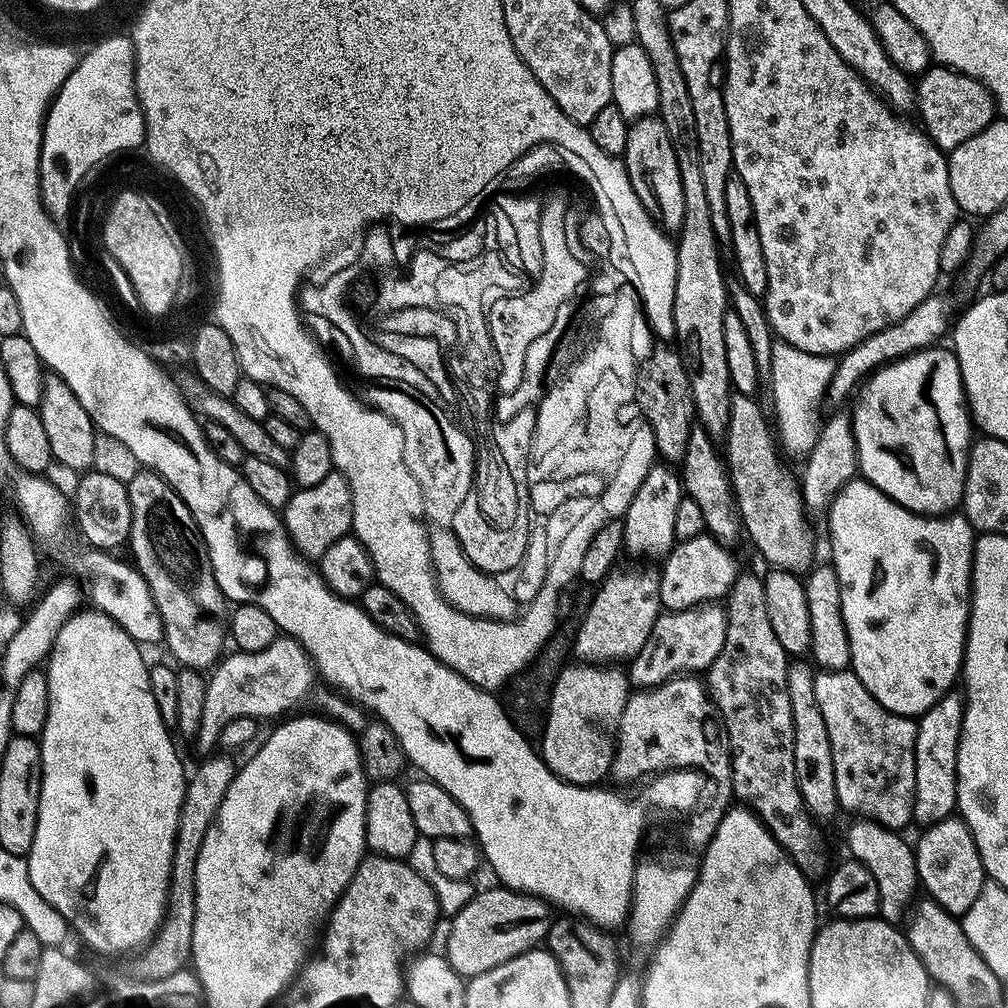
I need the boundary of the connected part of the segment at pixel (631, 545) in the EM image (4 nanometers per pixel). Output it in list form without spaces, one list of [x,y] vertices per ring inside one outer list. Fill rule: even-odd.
[[[658,462],[646,474],[642,486],[638,486],[638,494],[634,494],[634,502],[622,517],[624,521],[624,552],[632,558],[663,558],[672,551],[677,543],[674,534],[674,517],[678,511],[678,502],[682,495],[682,477],[675,467]]]

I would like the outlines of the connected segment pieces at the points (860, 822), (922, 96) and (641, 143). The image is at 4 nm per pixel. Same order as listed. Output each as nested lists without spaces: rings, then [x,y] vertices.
[[[855,819],[846,834],[849,855],[864,864],[878,883],[879,915],[888,923],[899,923],[913,903],[919,885],[915,849],[901,837],[901,833],[882,827],[873,820]]]
[[[933,66],[919,77],[915,85],[915,111],[920,111],[919,123],[923,131],[941,152],[954,151],[966,138],[974,138],[986,126],[997,119],[996,97],[993,96],[982,80],[975,80],[964,72],[958,72],[947,66]]]
[[[659,115],[644,116],[641,120],[629,123],[622,159],[628,171],[630,186],[634,186],[634,194],[638,194],[644,209],[661,228],[672,234],[679,233],[686,210],[682,174],[678,172],[678,158],[674,158],[674,142],[670,142],[670,133]]]

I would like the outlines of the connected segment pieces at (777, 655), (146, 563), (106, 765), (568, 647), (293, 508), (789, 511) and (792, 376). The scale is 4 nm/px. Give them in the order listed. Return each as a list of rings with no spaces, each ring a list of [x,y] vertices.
[[[741,571],[737,575],[732,588],[727,594],[726,603],[723,605],[726,614],[726,642],[722,642],[722,650],[718,650],[718,658],[714,658],[714,662],[708,667],[706,673],[706,687],[709,696],[712,697],[712,703],[715,704],[717,712],[720,714],[722,727],[726,733],[728,742],[728,751],[732,753],[732,794],[733,797],[741,805],[747,806],[755,812],[756,817],[763,822],[770,830],[770,834],[781,844],[788,852],[789,858],[802,869],[805,876],[815,878],[815,876],[823,877],[824,872],[824,856],[820,853],[820,832],[817,821],[808,812],[807,806],[804,804],[802,794],[798,790],[798,778],[794,774],[794,726],[790,718],[790,694],[786,690],[786,670],[790,663],[790,657],[786,650],[782,650],[778,637],[774,635],[774,629],[770,627],[770,617],[766,611],[766,590],[764,589],[764,581],[759,575],[751,576],[750,573]]]
[[[140,470],[127,485],[132,507],[130,560],[150,586],[154,606],[164,623],[163,643],[168,644],[177,665],[211,669],[225,651],[226,601],[214,578],[208,543],[186,502],[157,472]]]
[[[80,610],[72,615],[64,626],[58,631],[57,640],[53,642],[52,651],[46,660],[46,671],[48,674],[48,685],[50,686],[50,710],[46,718],[46,726],[42,735],[39,737],[40,753],[42,754],[42,790],[40,791],[40,805],[38,806],[38,830],[34,834],[34,846],[27,854],[29,866],[29,878],[33,883],[34,889],[38,890],[38,894],[42,896],[50,904],[54,910],[58,910],[58,914],[62,914],[64,921],[68,923],[69,929],[73,933],[77,932],[90,947],[96,952],[101,952],[104,956],[120,956],[123,952],[136,952],[147,949],[152,943],[153,936],[160,931],[161,924],[164,923],[164,913],[168,910],[168,887],[172,881],[172,859],[174,858],[174,842],[178,834],[178,818],[182,814],[182,802],[184,801],[184,785],[186,783],[186,772],[184,776],[184,764],[180,761],[180,756],[176,753],[176,744],[172,741],[173,733],[162,722],[162,714],[158,714],[158,702],[154,702],[154,694],[150,694],[150,678],[148,670],[149,661],[144,661],[141,645],[130,638],[130,634],[126,634],[126,630],[122,630],[122,626],[118,626],[118,622],[114,622],[104,612],[95,610]]]
[[[580,586],[580,589],[576,592],[576,601],[572,604],[572,616],[566,617],[565,620],[563,617],[557,623],[556,631],[544,643],[535,660],[524,671],[512,677],[506,685],[506,691],[503,693],[505,696],[502,696],[502,703],[508,715],[512,717],[517,730],[529,738],[539,737],[543,733],[544,724],[548,720],[547,711],[548,703],[552,697],[552,687],[556,685],[556,680],[559,678],[561,670],[569,663],[570,657],[573,655],[572,643],[576,641],[576,631],[586,614],[586,610],[590,610],[592,594],[593,589],[591,587]]]
[[[334,470],[326,474],[318,486],[297,487],[282,510],[282,519],[296,551],[309,561],[319,561],[333,542],[338,542],[338,538],[349,535],[352,530],[352,495],[344,475]]]
[[[733,395],[722,452],[726,457],[728,478],[732,482],[732,494],[743,531],[748,531],[761,558],[772,568],[807,573],[817,559],[816,540],[808,525],[810,516],[800,493],[799,479],[795,475],[792,477],[791,470],[784,465],[785,457],[778,447],[773,425],[759,409],[756,398]]]
[[[776,342],[773,346],[773,396],[774,396],[774,428],[778,433],[779,443],[783,451],[789,457],[800,456],[807,457],[810,450],[814,450],[814,442],[820,433],[822,415],[820,416],[819,408],[825,403],[830,378],[834,378],[836,369],[836,360],[830,356],[819,356],[818,354],[806,354],[806,350],[798,350],[794,346],[783,342]]]

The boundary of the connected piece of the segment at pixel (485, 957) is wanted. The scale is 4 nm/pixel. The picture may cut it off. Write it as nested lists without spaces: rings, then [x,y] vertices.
[[[495,886],[496,888],[488,888],[482,892],[476,892],[470,902],[458,912],[456,916],[451,917],[450,930],[448,932],[448,938],[446,940],[446,949],[444,949],[444,955],[450,962],[450,966],[454,967],[456,973],[463,976],[465,979],[472,979],[478,974],[484,974],[486,970],[493,969],[494,966],[501,965],[503,962],[509,961],[510,958],[516,957],[520,953],[528,952],[529,949],[537,947],[540,943],[543,943],[547,939],[549,928],[552,925],[554,919],[553,907],[544,901],[539,896],[532,896],[528,893],[516,892],[512,888],[505,888],[503,886]]]

